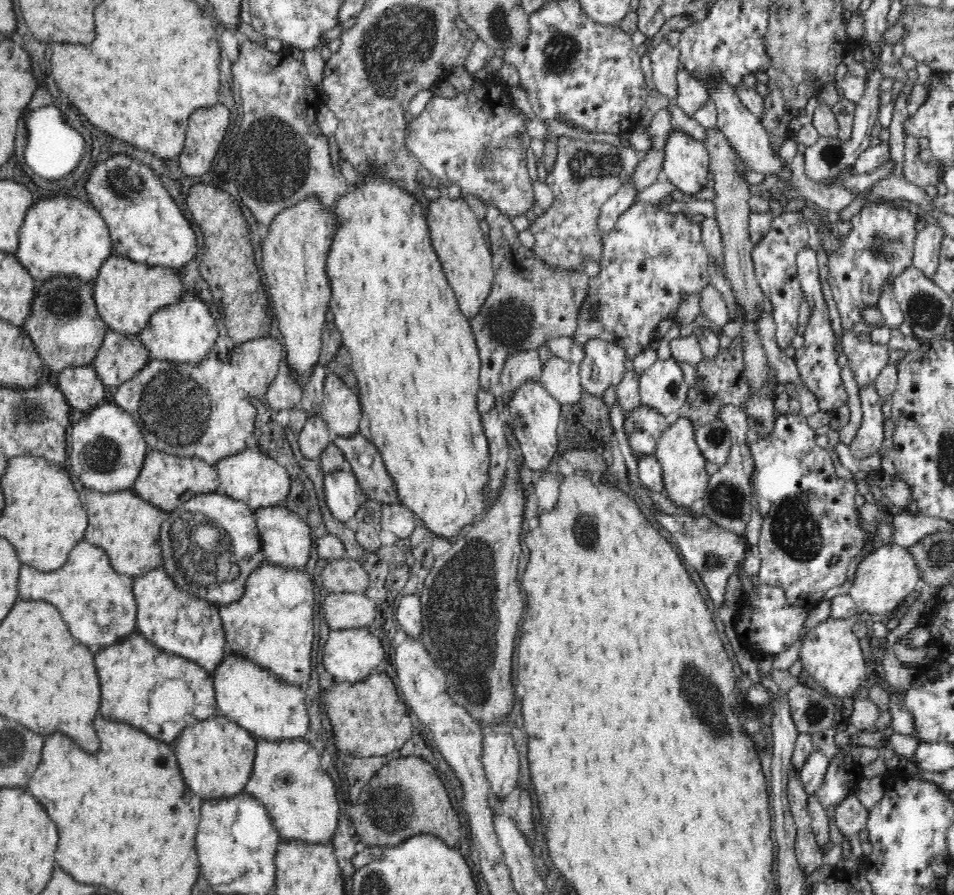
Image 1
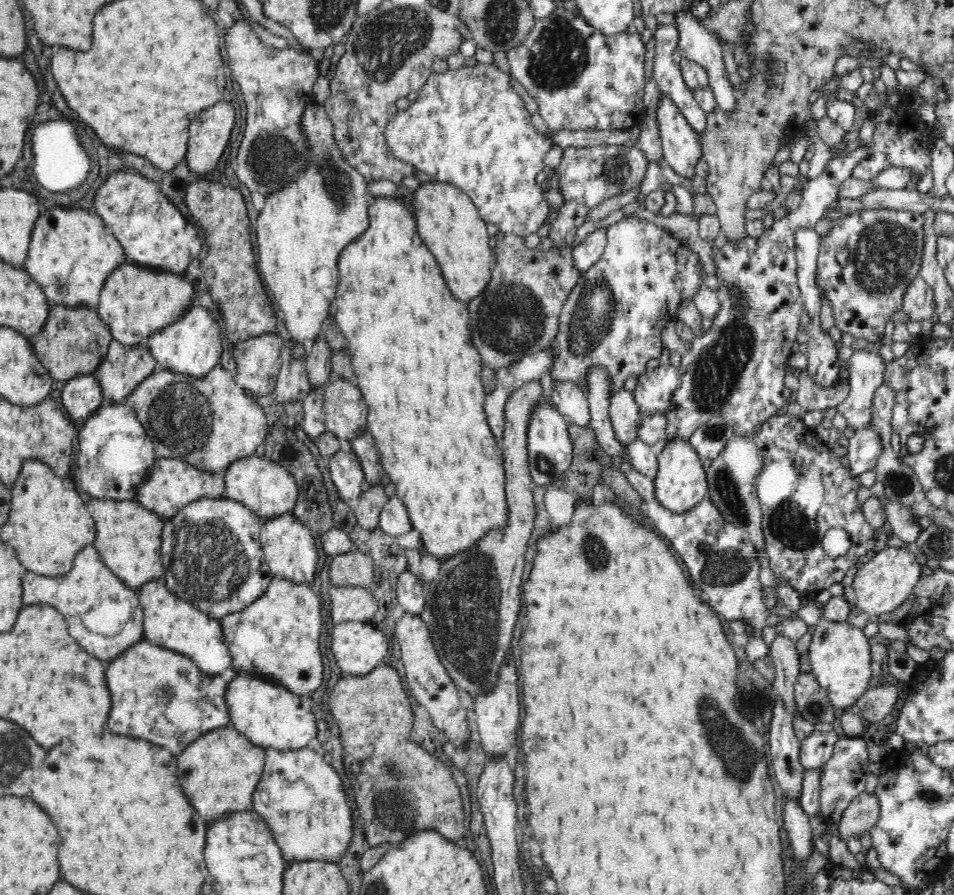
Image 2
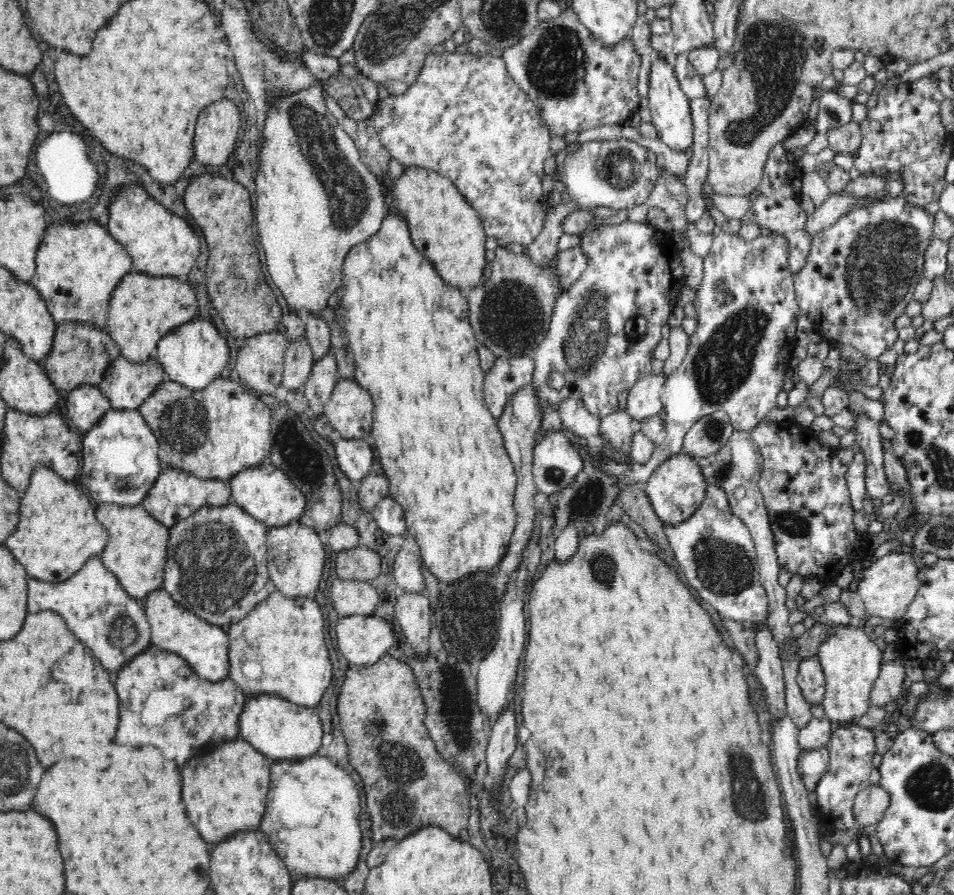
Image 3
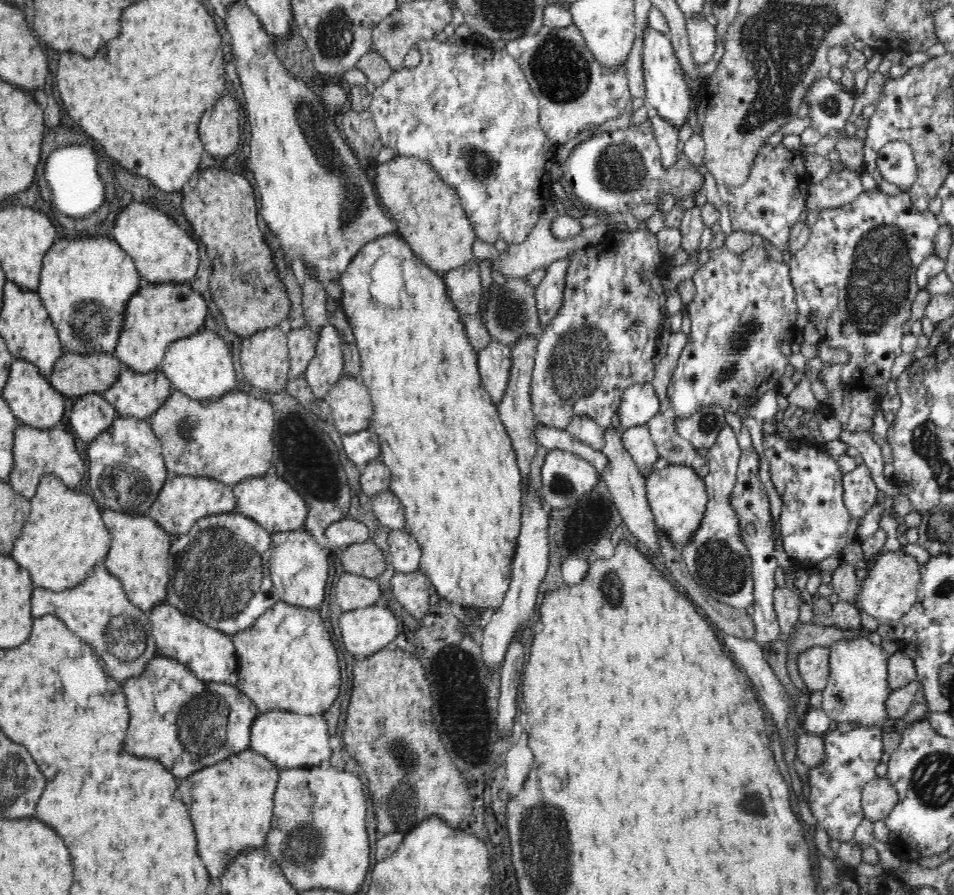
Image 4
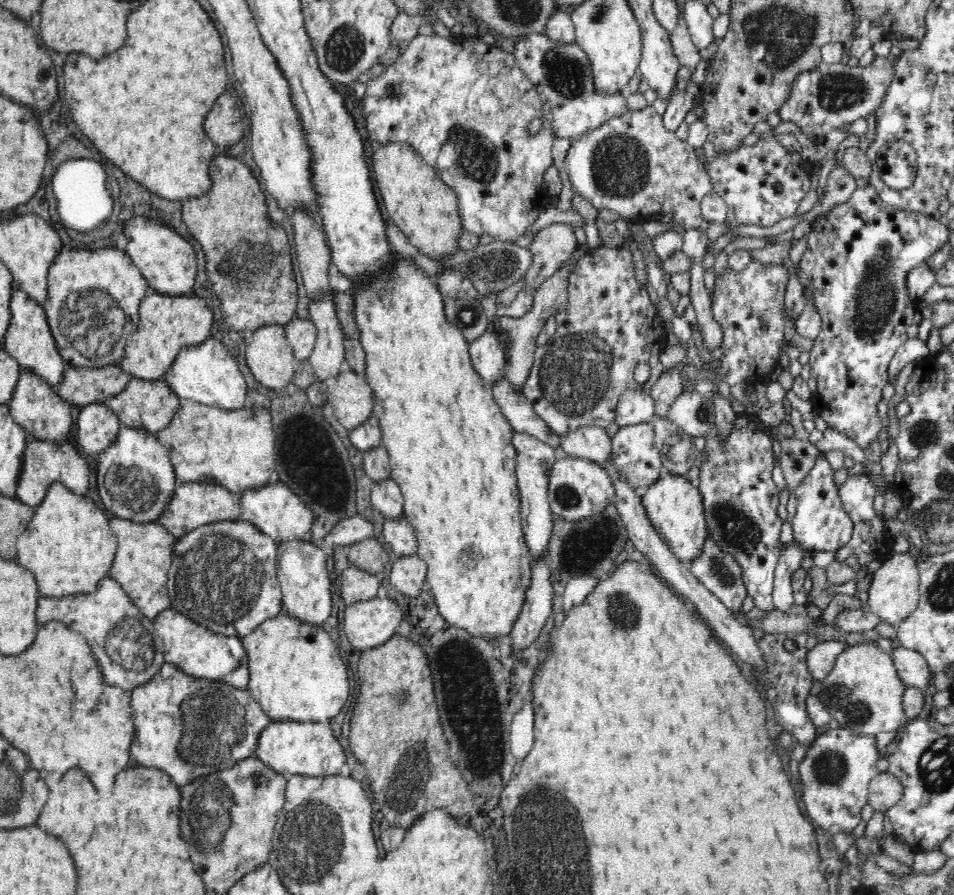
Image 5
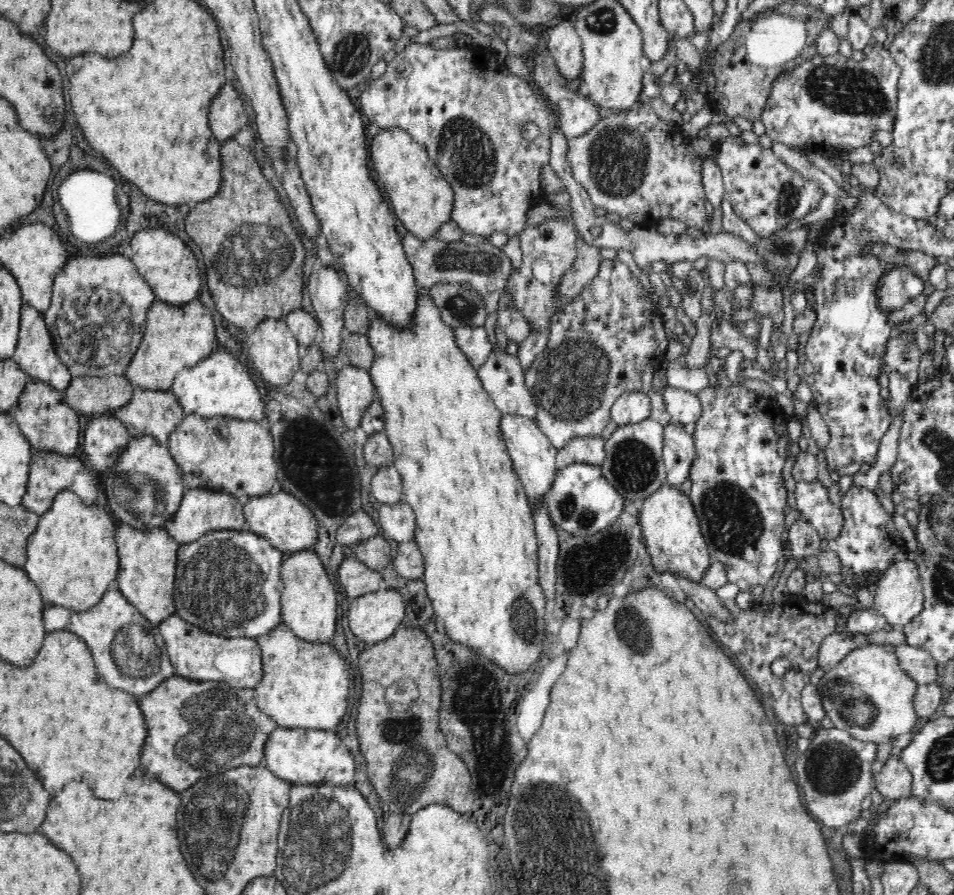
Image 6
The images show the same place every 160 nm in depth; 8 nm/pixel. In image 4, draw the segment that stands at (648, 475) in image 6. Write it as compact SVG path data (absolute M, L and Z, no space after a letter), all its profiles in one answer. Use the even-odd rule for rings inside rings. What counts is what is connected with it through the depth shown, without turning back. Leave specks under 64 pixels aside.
M648 425L627 428L623 430L621 437L623 448L631 454L635 465L639 469L651 469L660 456L650 436Z

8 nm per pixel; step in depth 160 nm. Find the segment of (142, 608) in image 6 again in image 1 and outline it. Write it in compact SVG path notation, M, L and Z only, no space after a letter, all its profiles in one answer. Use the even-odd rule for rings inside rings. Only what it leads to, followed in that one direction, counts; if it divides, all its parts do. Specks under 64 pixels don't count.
M82 487L78 492L88 515L84 538L106 551L116 572L138 577L163 566L159 534L168 512L151 502L143 501L132 488L116 493L100 493Z

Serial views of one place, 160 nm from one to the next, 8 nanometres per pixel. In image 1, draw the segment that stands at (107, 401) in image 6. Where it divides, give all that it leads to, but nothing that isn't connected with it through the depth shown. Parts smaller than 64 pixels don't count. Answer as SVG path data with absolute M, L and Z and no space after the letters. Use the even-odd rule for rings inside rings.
M59 274L46 281L37 280L36 285L37 294L22 328L34 342L47 371L61 373L66 366L93 364L109 329L97 313L93 285L66 274Z

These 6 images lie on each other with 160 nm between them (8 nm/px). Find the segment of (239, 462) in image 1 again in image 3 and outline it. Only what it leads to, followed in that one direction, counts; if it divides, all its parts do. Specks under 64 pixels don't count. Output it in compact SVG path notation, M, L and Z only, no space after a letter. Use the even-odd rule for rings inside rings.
M270 462L250 466L234 474L227 482L230 487L232 502L243 508L247 514L268 528L284 526L298 522L305 509L306 497L304 493L286 476L286 473L276 468Z

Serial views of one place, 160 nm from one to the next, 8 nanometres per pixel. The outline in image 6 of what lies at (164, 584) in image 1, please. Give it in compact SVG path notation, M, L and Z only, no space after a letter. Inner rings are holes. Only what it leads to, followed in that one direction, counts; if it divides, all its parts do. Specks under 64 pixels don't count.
M178 614L170 615L157 626L174 667L174 674L191 681L224 681L236 688L254 689L262 680L261 650L251 637L226 638L210 634L185 621Z

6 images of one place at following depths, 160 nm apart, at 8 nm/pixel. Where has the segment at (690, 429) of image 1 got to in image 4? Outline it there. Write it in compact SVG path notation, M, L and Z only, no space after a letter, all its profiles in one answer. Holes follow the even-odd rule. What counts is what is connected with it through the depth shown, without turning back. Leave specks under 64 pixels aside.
M687 463L670 464L648 475L645 487L655 526L662 529L676 546L692 541L693 533L701 525L708 502L705 482L695 469Z

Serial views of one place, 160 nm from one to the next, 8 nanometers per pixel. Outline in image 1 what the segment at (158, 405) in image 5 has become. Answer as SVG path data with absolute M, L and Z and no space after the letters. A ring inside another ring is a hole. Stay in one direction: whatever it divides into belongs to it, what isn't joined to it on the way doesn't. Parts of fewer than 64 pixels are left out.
M109 328L93 365L104 385L117 387L141 373L148 362L148 349L138 336L123 336Z

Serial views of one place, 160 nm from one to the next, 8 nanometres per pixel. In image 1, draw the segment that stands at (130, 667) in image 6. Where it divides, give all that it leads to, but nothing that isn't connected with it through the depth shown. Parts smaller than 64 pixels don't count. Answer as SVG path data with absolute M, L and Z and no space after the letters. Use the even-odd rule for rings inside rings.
M86 540L77 542L77 545L70 551L68 560L58 570L42 572L34 570L32 566L22 564L22 568L19 570L18 586L20 586L20 598L46 600L46 602L54 604L60 610L66 624L70 626L72 636L76 640L80 640L84 646L96 646L96 648L102 646L104 648L110 644L114 645L137 630L137 606L133 593L133 577L116 572L106 551Z

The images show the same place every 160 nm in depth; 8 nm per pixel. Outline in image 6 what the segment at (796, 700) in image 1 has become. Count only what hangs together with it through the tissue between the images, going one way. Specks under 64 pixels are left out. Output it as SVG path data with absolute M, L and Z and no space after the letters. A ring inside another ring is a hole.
M843 630L824 637L818 650L818 666L824 672L832 670L852 650L868 645L866 635Z

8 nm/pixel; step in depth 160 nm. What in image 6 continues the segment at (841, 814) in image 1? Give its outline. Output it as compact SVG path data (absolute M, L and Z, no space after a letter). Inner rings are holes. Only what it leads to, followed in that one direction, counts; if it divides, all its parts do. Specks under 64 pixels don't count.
M895 752L888 758L881 770L873 775L874 789L884 799L894 801L911 794L912 782L910 771L906 769L906 765L902 765Z

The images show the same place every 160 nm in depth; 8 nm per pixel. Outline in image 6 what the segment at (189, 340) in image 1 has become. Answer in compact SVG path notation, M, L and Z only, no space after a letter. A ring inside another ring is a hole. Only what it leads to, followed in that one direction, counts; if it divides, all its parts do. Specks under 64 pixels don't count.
M220 342L208 357L196 365L184 368L173 380L170 391L174 393L178 403L186 415L202 418L230 417L243 421L260 421L264 418L263 402L256 389L256 384L246 371L241 358L234 358Z

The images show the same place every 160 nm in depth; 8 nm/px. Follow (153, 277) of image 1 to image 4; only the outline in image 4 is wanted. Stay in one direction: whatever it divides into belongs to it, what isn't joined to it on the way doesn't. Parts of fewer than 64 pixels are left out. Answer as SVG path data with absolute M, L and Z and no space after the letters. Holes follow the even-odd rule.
M142 283L137 292L130 298L125 307L125 322L121 326L121 334L115 348L115 355L123 362L125 367L130 367L135 373L150 373L158 368L166 349L174 341L190 337L204 327L206 318L206 302L202 296L190 287L190 283L166 283L151 285Z

